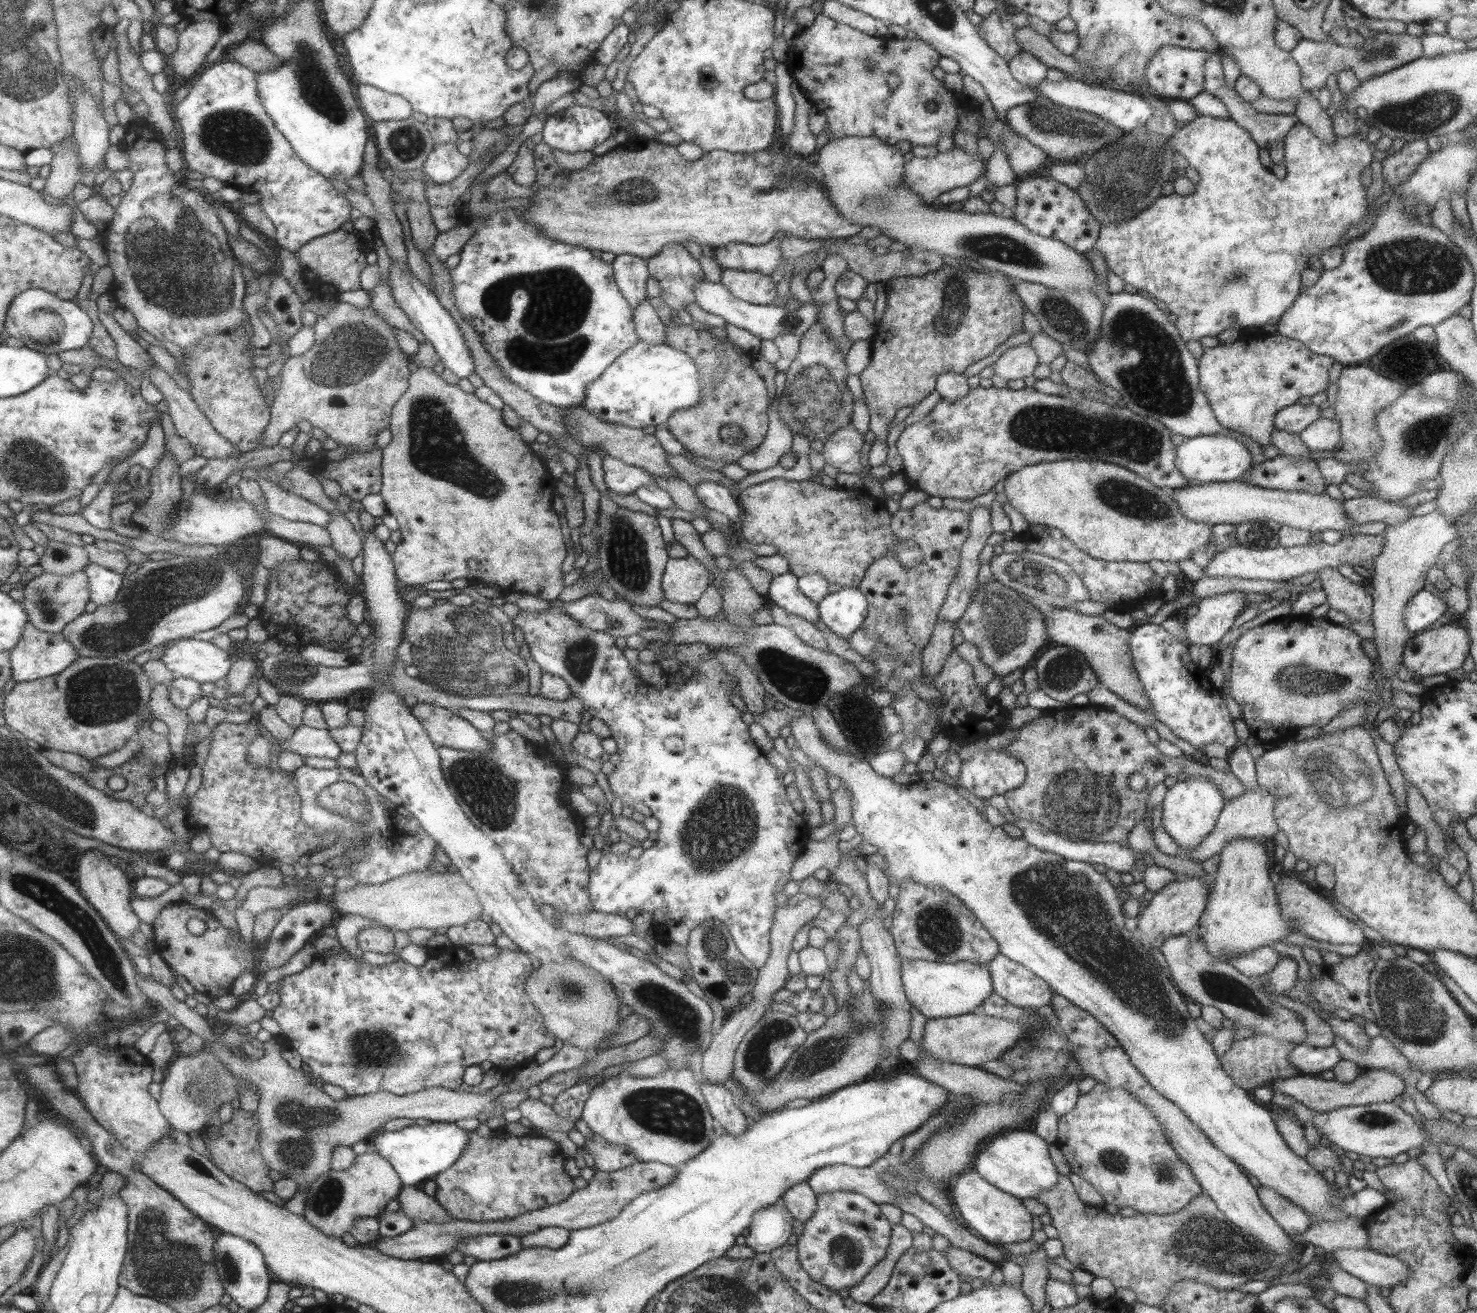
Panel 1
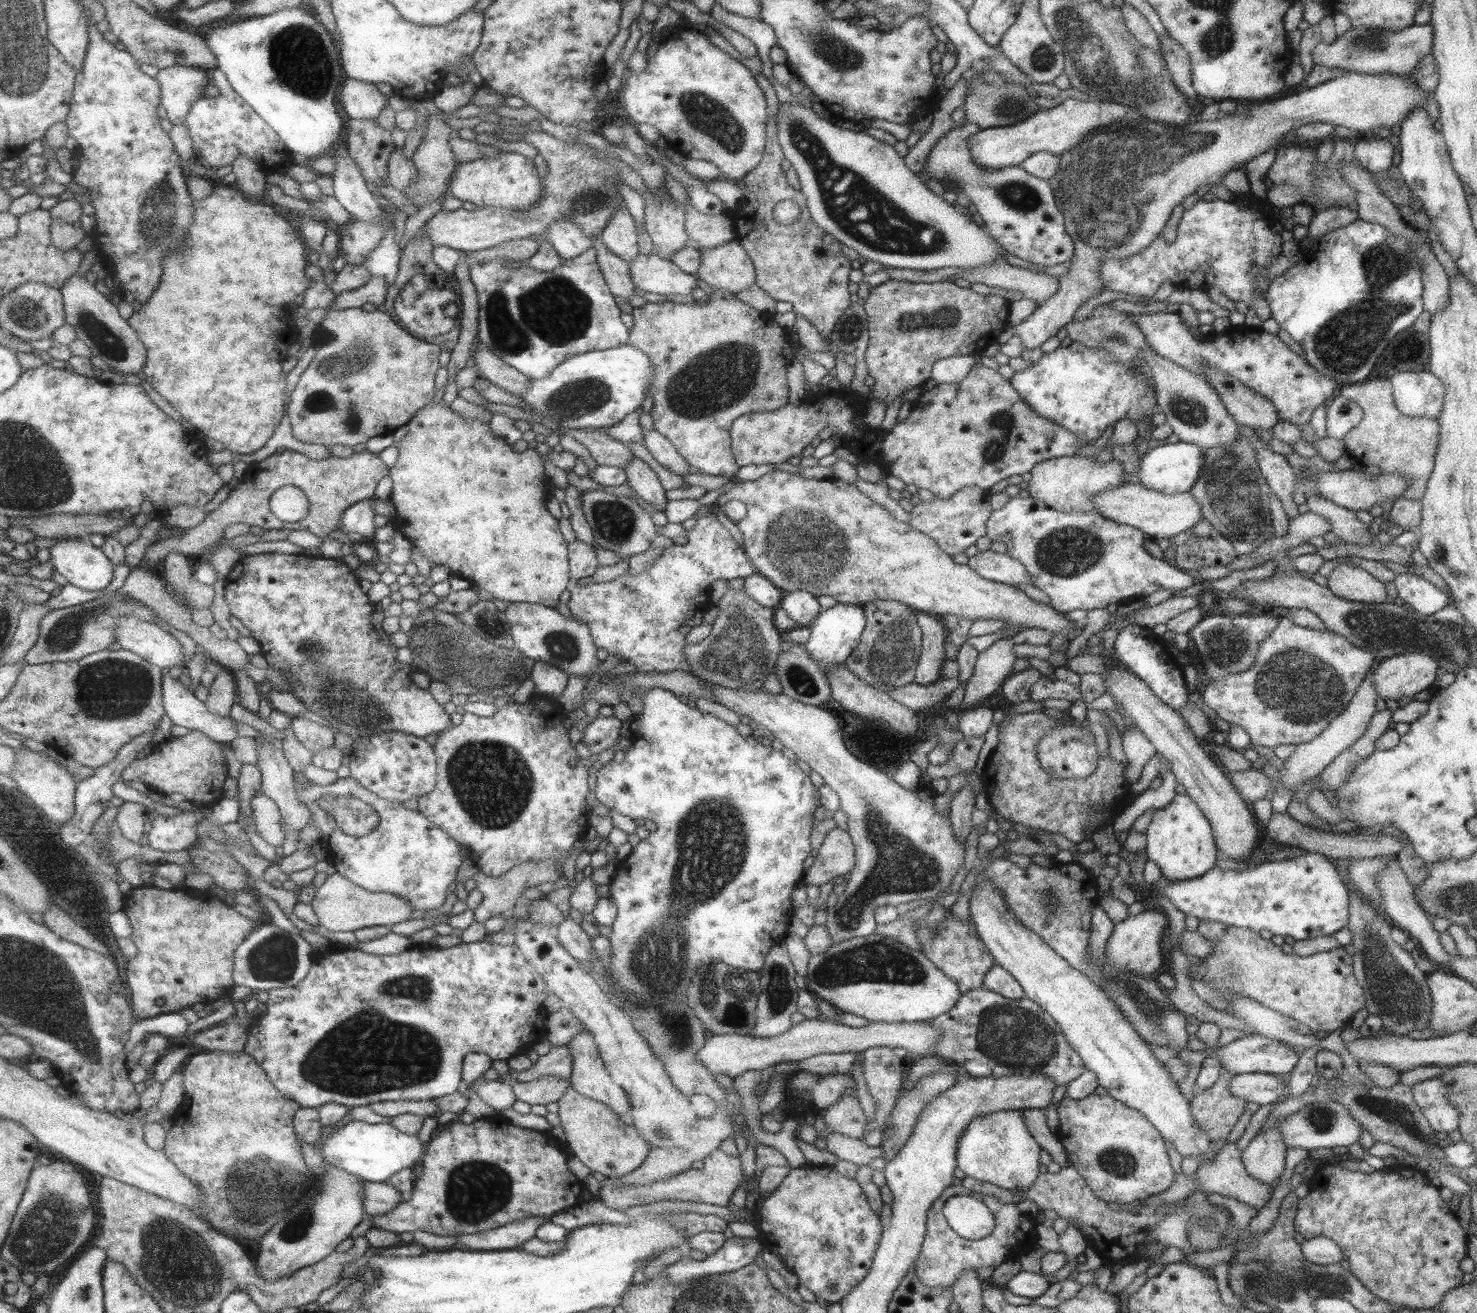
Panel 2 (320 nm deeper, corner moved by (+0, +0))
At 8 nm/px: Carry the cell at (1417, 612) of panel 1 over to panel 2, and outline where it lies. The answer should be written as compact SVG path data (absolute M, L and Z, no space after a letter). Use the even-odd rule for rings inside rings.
M1401 573L1396 574L1392 581L1398 597L1415 612L1430 615L1447 605L1447 595L1420 576Z

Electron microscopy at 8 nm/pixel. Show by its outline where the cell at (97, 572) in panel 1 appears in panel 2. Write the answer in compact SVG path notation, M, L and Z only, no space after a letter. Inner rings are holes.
M59 537L58 541L50 548L50 561L56 571L68 578L76 587L84 590L103 590L113 580L113 563L105 554L102 547L95 546L89 539L80 537Z

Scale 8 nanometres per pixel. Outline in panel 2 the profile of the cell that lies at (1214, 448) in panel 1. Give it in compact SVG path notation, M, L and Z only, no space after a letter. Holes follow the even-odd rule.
M1182 441L1176 444L1163 444L1148 449L1140 458L1140 465L1136 470L1137 474L1133 478L1141 486L1152 488L1161 494L1177 494L1187 492L1199 474L1202 463L1202 450L1193 444Z

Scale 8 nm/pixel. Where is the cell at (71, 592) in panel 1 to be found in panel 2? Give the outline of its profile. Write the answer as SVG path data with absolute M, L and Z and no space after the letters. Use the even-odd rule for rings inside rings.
M41 603L27 604L20 616L20 625L17 629L13 644L3 653L3 665L15 665L21 663L26 655L37 645L39 640L39 627L41 619L52 610Z

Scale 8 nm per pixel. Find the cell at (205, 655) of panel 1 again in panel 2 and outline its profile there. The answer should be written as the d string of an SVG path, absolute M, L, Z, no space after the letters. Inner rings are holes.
M123 615L118 618L118 627L116 630L117 643L121 645L122 649L139 654L145 660L149 660L151 664L170 670L175 666L185 668L190 663L188 661L185 664L185 654L183 654L181 642L171 636L167 630L163 630L161 626L157 626L154 622L144 621L139 617L132 617L131 615Z

